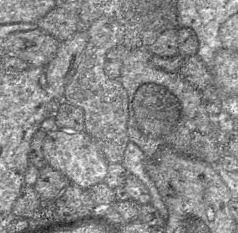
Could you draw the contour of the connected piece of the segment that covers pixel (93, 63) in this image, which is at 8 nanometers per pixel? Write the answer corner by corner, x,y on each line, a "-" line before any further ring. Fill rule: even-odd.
99,17
87,27
87,32
88,43
66,86
63,100
83,110
85,132
96,141
108,164
122,163
130,141
127,132
128,94
119,78
109,78
104,71
106,53
122,43
122,28
113,18

